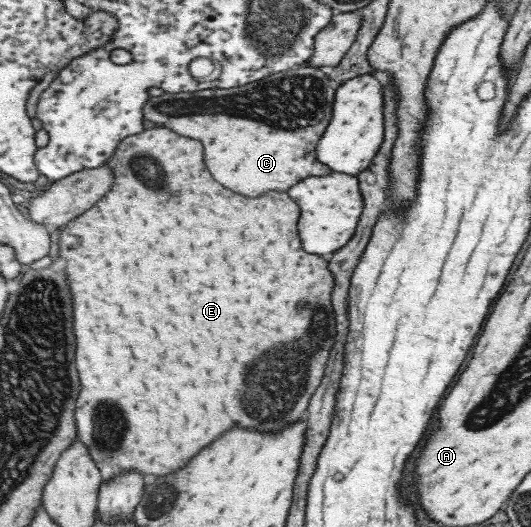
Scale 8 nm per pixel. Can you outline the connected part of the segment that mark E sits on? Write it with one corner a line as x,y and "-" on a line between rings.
162,126
142,130
132,137
124,137
112,155
114,157
105,163
116,177
114,183
96,205
91,205
90,209
63,225
57,243
58,255
64,259
64,273
68,273
68,289
72,293
76,369
80,385
84,387
78,393
74,409
78,441
85,448
88,447
89,456
96,464
102,482
132,469
142,475
156,477
172,473
182,467
182,463
188,461
194,453
198,453
198,449
214,441
216,435
224,433
230,427
246,427
272,433
296,419
301,420
310,396
322,380
335,335
335,315
330,299
333,275
327,268
327,258
302,251
296,231
298,207
286,193
276,191
266,193
264,197
242,197
224,189
206,171
202,163
202,145

